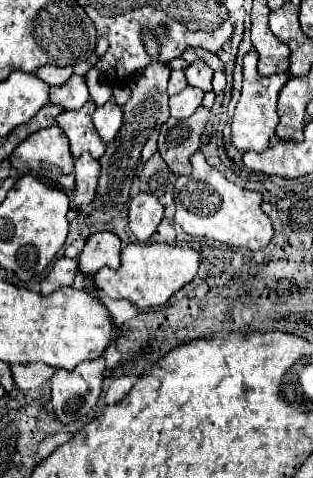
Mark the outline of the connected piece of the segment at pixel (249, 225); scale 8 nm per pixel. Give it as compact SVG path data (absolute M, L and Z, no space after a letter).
M197 150L191 156L193 170L189 176L179 176L175 182L175 222L191 236L203 236L247 250L261 250L273 236L269 216L261 210L261 194L245 190L229 182L221 172L209 166Z

